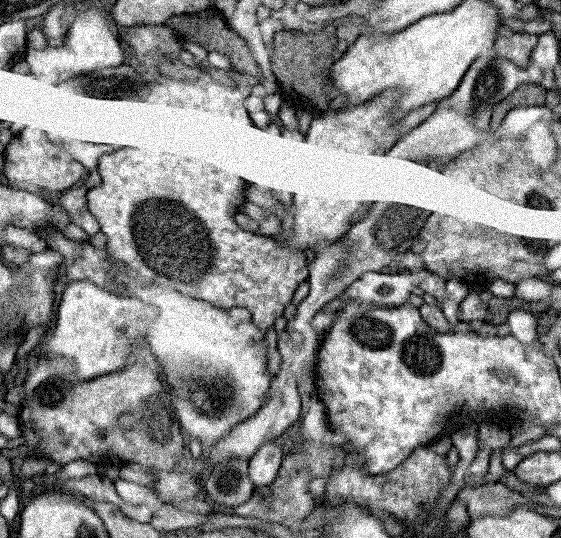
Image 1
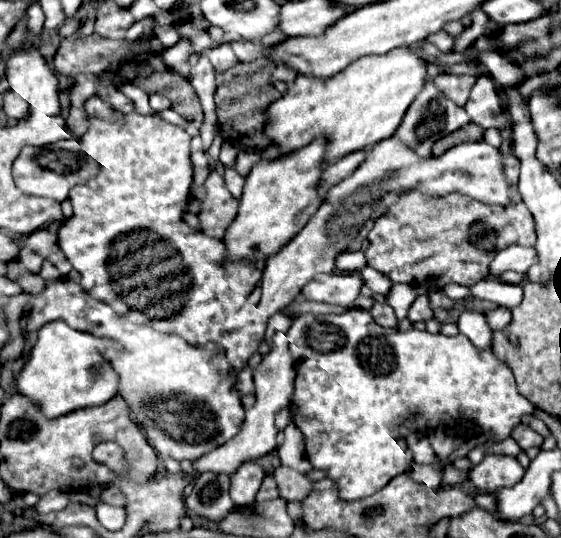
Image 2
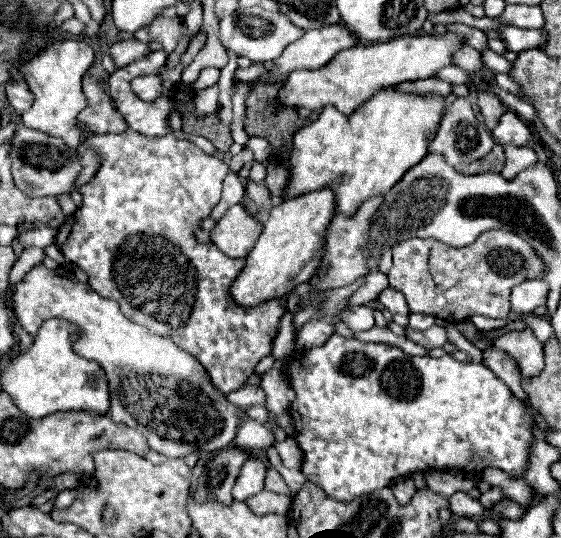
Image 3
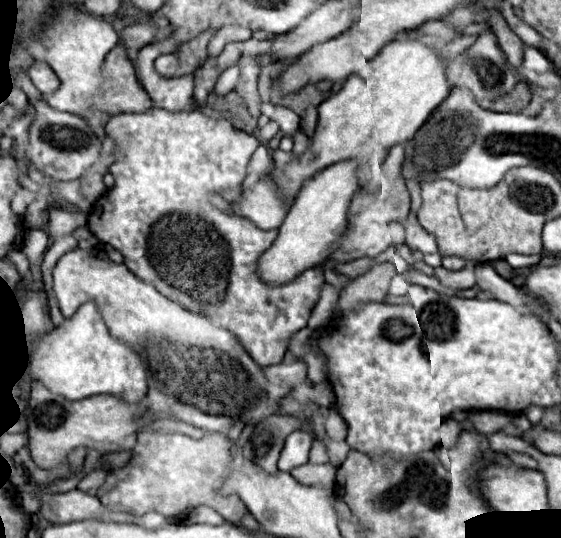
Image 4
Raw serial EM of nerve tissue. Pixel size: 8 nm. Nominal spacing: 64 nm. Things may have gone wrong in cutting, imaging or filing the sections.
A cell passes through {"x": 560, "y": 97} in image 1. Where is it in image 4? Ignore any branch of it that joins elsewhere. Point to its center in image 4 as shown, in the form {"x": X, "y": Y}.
{"x": 535, "y": 60}

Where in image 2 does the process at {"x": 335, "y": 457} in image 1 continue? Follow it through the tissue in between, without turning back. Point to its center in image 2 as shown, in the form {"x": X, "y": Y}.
{"x": 293, "y": 486}

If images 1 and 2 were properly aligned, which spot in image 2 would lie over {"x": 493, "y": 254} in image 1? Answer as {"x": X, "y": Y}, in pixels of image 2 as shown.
{"x": 443, "y": 256}

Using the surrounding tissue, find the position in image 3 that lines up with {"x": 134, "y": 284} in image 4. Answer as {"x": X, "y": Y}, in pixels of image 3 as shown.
{"x": 98, "y": 305}

